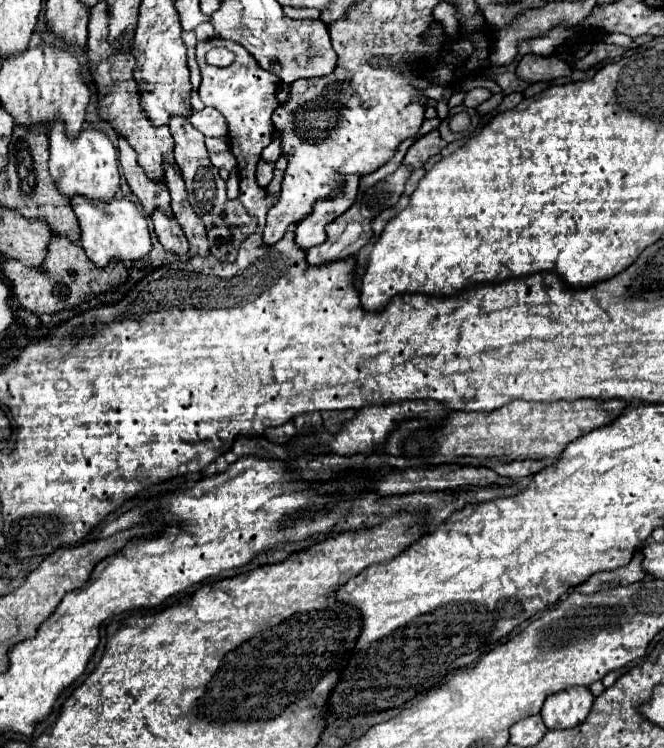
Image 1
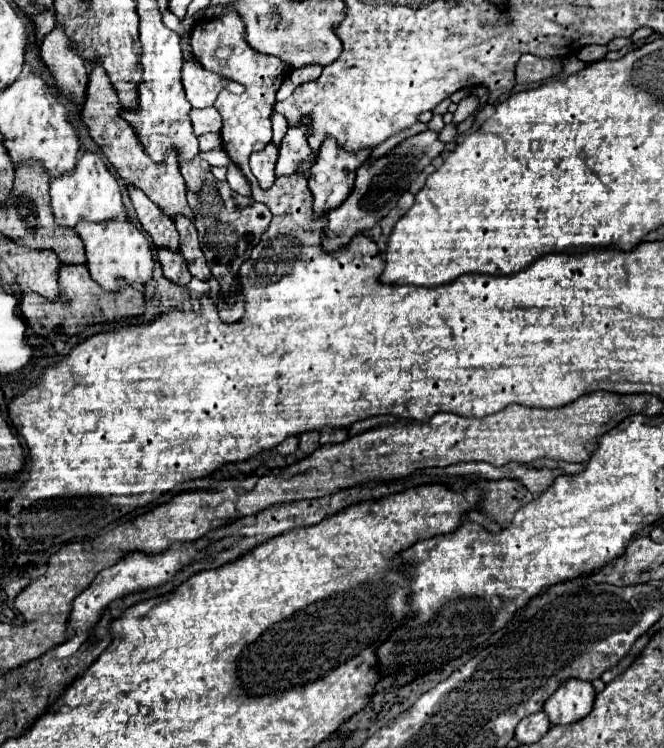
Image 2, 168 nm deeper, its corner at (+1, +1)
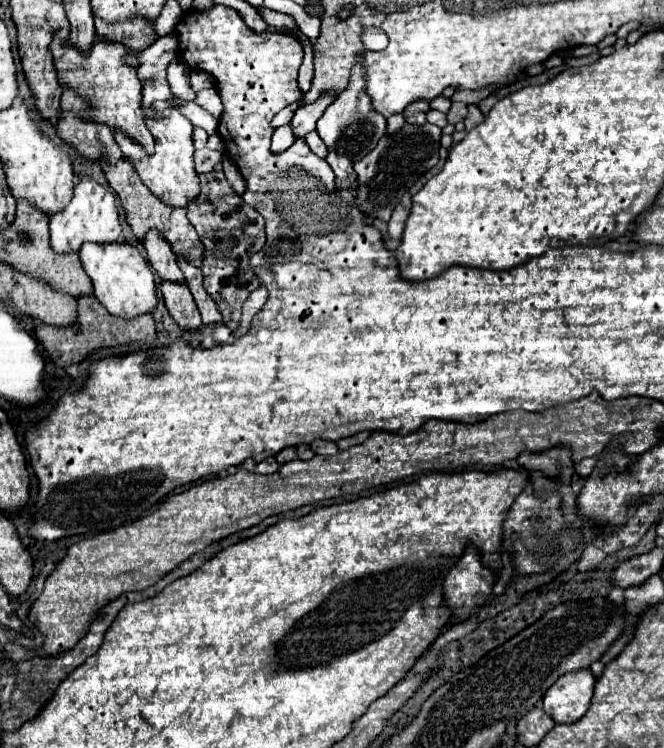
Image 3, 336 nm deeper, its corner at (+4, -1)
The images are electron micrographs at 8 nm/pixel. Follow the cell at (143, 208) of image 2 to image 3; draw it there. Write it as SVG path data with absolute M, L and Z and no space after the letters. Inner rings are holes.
M149 231L147 239L145 239L145 249L147 249L147 257L151 267L155 269L155 273L169 283L185 283L181 269L177 267L177 259L169 247L169 243L165 243L161 237L157 237L155 231Z

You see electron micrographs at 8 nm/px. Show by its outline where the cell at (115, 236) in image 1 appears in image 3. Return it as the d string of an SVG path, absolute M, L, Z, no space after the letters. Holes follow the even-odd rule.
M85 243L79 251L81 263L85 273L89 275L95 297L101 301L101 305L119 319L135 319L145 313L153 313L157 307L157 295L155 295L155 275L149 269L147 261L139 255L137 247L129 243L109 243L109 245L97 245L97 243Z

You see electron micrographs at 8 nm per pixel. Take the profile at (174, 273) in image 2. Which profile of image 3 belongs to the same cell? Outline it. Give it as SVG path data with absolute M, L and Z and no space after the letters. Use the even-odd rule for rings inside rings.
M161 283L161 293L163 293L163 301L165 301L169 315L183 331L195 333L203 329L197 305L193 303L191 291L185 285Z

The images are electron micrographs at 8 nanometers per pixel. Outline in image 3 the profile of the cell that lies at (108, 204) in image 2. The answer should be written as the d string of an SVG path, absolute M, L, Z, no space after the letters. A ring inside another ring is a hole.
M83 177L79 185L75 187L75 195L71 203L65 207L65 211L53 215L49 219L49 229L51 229L51 247L57 253L69 253L69 251L79 251L83 243L115 243L119 241L121 235L121 223L119 223L119 213L117 213L117 199L111 191L101 187L89 177Z

